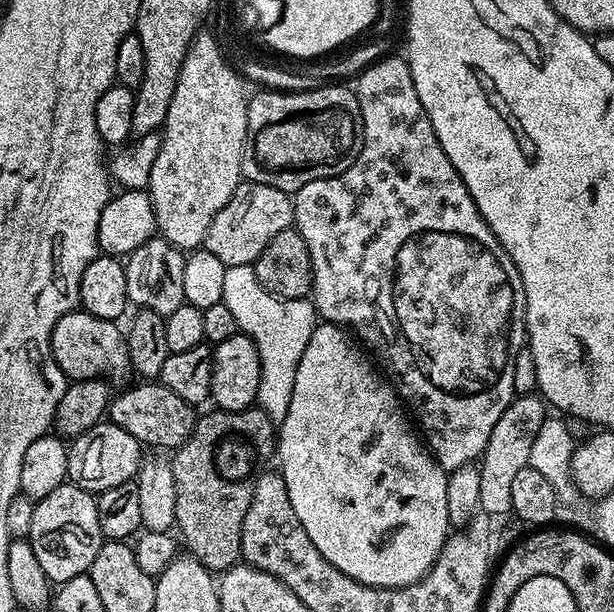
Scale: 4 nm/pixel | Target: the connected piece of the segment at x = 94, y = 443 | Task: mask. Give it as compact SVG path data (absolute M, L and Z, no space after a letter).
M101 423L90 427L90 431L78 435L68 445L68 476L71 484L98 495L110 487L118 487L118 483L133 480L141 460L142 446L130 431L122 431L122 427L111 423Z

